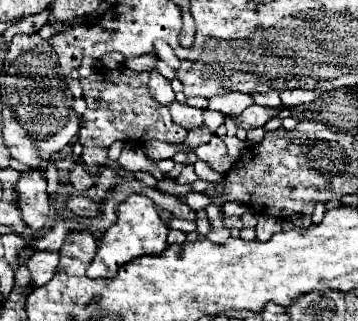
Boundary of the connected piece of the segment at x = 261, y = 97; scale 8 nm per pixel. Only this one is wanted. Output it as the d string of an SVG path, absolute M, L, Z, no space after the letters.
M277 91L251 93L251 99L255 101L255 105L261 105L261 107L271 107L271 109L281 107L281 99L279 99L279 93L277 93Z

